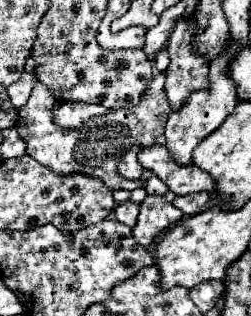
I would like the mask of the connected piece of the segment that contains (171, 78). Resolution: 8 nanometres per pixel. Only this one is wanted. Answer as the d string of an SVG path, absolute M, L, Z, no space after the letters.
M183 19L175 25L169 37L167 51L171 63L165 71L165 95L171 111L179 109L179 103L187 101L195 89L207 89L207 61L203 55L195 53L193 29L195 25L191 25L189 19Z

